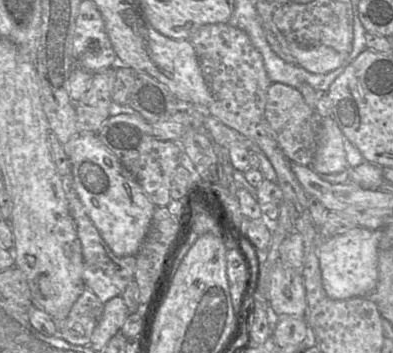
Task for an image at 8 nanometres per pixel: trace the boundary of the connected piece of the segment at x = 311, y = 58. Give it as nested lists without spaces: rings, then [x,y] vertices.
[[[288,43],[288,49],[296,59],[296,64],[310,73],[328,73],[341,67],[349,53],[338,52],[327,46],[301,46]]]

